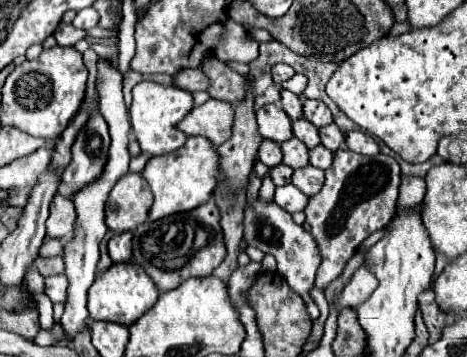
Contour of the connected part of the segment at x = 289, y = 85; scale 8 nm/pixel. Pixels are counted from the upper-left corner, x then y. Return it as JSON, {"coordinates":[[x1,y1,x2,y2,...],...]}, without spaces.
{"coordinates":[[295,73,291,79,287,79,285,83,281,83,281,87,283,87,283,89,293,91,295,95,301,95,301,93,303,93,303,89,305,89,305,85,307,85,307,77,305,77,303,73]]}

